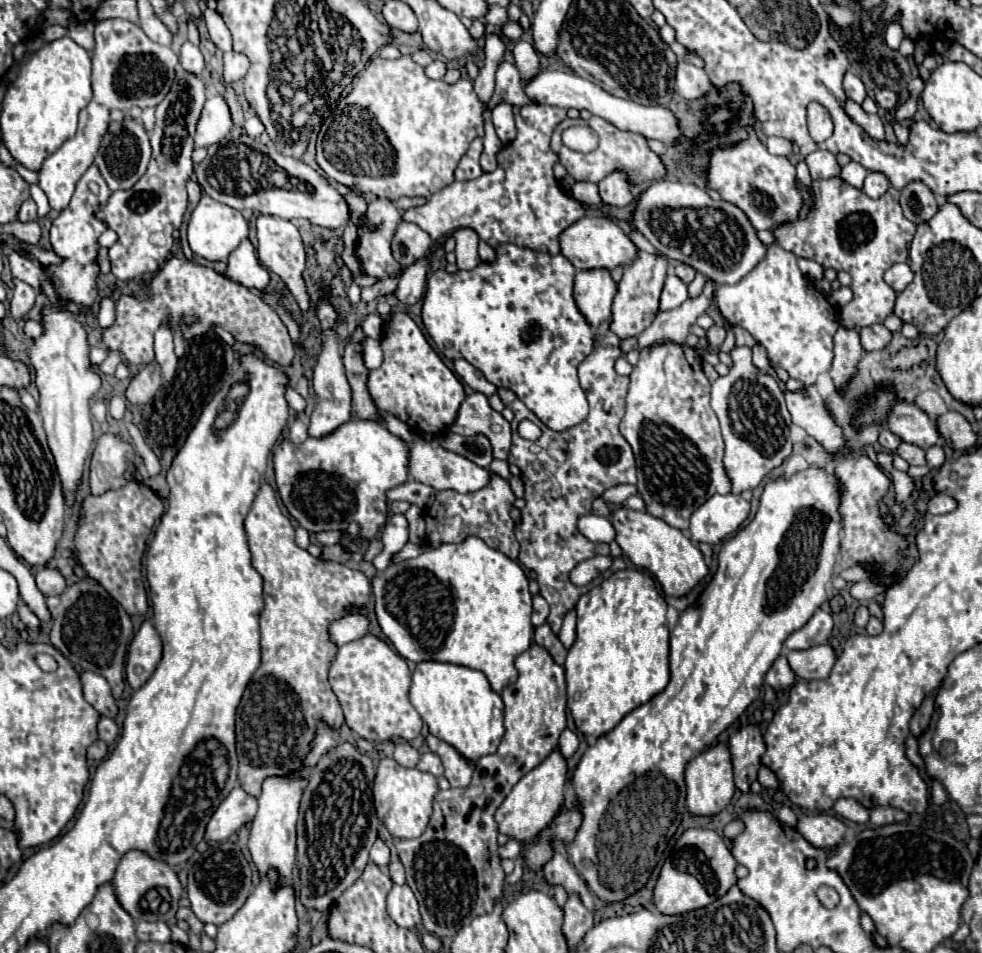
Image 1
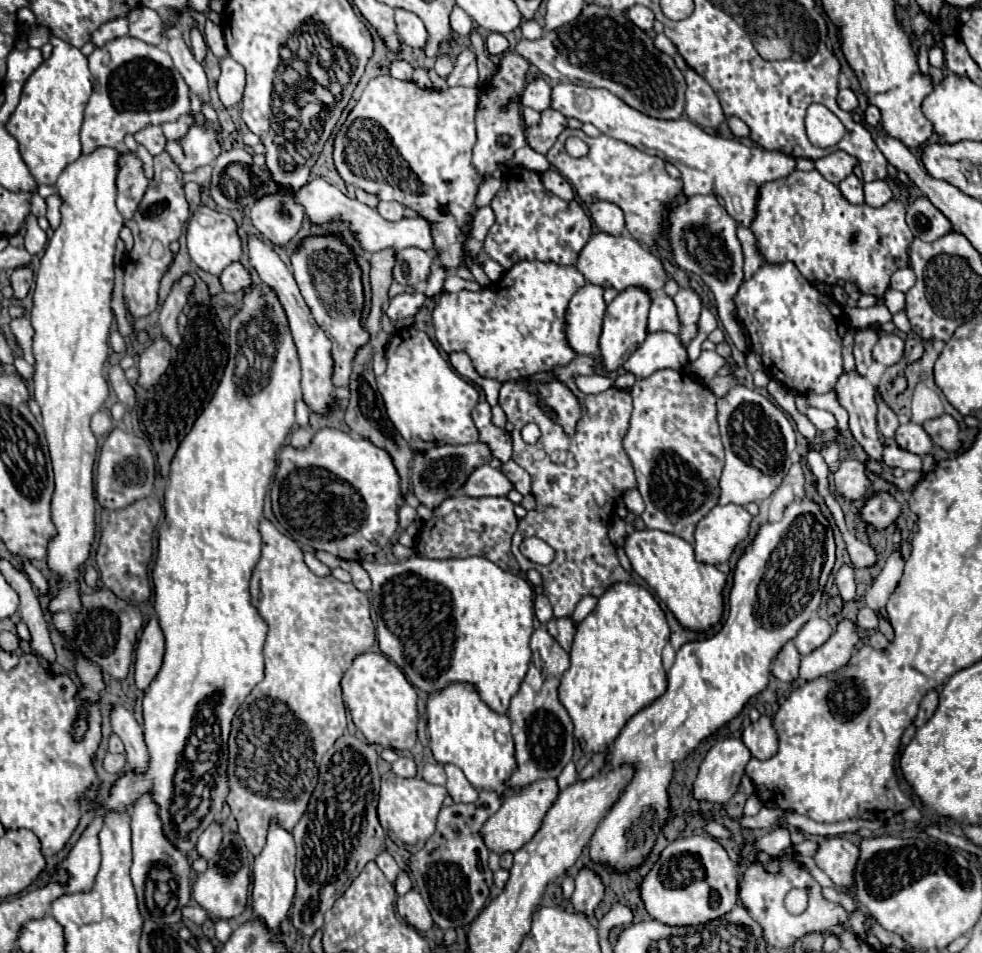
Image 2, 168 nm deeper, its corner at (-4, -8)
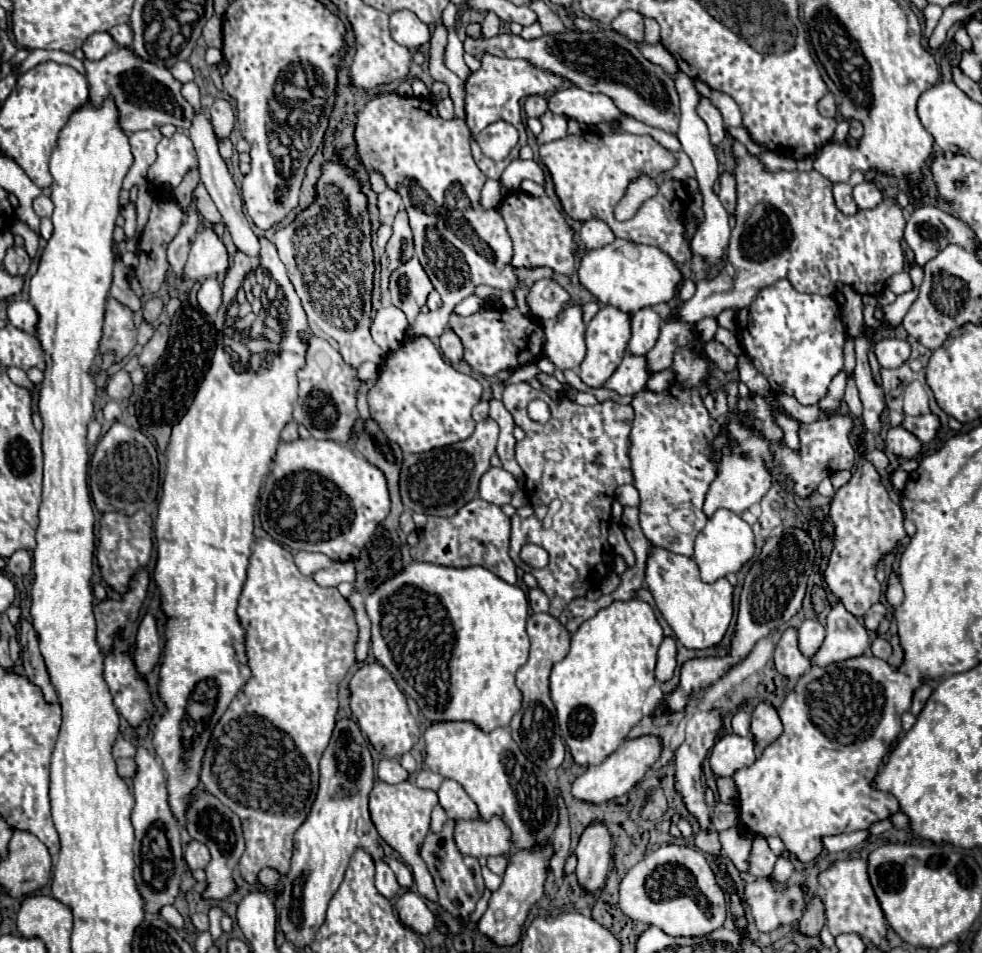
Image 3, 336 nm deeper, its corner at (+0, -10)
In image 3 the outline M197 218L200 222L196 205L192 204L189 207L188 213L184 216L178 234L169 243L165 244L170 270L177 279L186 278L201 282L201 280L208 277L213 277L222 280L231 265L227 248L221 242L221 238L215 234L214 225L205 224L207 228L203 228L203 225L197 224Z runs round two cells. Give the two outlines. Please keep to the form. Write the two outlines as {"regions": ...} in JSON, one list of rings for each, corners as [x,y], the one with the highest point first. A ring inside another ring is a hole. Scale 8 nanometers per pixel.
{"regions":[[[[196,205],[189,207],[188,213],[184,216],[181,223],[181,229],[169,243],[165,244],[167,261],[169,261],[170,270],[177,279],[184,279],[185,264],[188,259],[192,241],[195,239],[200,223],[197,224],[197,218],[200,222],[200,216],[196,211]]],[[[205,224],[205,226],[207,228],[199,226],[192,241],[184,277],[197,282],[208,277],[222,280],[231,265],[231,260],[225,244],[215,234],[214,225]]]]}

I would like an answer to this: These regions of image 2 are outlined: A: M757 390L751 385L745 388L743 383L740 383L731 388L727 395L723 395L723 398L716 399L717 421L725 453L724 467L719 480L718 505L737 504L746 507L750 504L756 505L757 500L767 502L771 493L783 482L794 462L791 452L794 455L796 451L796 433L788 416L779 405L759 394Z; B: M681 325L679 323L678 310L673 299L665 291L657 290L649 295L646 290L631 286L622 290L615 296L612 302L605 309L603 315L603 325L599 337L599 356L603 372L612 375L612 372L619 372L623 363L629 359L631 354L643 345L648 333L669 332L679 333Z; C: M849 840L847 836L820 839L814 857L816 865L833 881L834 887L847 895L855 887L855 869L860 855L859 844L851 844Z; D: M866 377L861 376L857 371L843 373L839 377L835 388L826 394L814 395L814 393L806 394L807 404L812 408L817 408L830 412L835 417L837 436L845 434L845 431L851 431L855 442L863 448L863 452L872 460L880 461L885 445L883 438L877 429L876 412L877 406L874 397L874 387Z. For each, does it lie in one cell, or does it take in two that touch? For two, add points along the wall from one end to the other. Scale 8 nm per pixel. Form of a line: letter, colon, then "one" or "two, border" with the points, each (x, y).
A: one
B: two, border (650, 295), (650, 305), (647, 310), (646, 321), (647, 333)
C: one
D: two, border (834, 389), (840, 405), (847, 413), (848, 427)

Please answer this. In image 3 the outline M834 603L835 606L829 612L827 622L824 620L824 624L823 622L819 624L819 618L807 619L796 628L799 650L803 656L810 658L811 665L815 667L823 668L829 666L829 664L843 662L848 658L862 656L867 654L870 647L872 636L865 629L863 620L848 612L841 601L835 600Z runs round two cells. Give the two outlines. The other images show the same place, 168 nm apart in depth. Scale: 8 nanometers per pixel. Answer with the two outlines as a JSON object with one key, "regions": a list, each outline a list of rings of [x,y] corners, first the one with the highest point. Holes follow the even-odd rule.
{"regions":[[[[835,600],[834,603],[827,622],[824,620],[824,642],[810,659],[811,665],[815,667],[823,668],[848,658],[862,656],[867,654],[870,647],[872,636],[865,629],[863,620],[848,612],[841,601]]],[[[819,618],[807,619],[796,628],[799,650],[806,658],[812,659],[824,642],[826,628],[819,621]]]]}

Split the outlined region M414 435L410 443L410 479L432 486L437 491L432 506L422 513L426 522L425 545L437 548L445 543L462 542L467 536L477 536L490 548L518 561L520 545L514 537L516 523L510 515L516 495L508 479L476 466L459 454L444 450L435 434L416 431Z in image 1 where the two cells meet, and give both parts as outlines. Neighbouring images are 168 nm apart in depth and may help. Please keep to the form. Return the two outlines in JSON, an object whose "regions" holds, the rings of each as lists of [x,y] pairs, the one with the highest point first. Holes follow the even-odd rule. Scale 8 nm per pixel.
{"regions":[[[[416,431],[410,443],[409,474],[410,479],[435,488],[435,490],[455,490],[461,494],[477,492],[489,484],[490,471],[481,466],[476,466],[467,458],[444,450],[435,434]]],[[[492,471],[489,484],[477,492],[461,494],[455,490],[438,491],[432,506],[422,513],[426,522],[425,545],[437,548],[445,543],[462,542],[467,536],[477,536],[490,548],[500,550],[511,560],[518,561],[520,545],[514,537],[516,523],[510,515],[515,499],[516,495],[511,490],[508,479]]]]}

